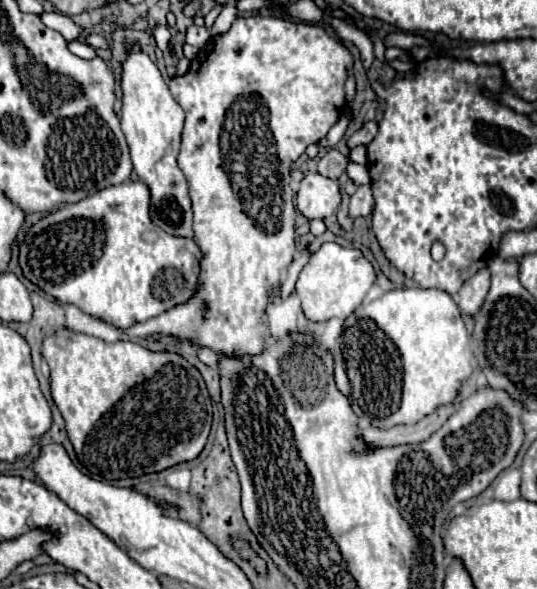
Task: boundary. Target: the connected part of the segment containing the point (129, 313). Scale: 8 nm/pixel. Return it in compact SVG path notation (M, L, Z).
M140 180L108 186L76 204L60 206L30 228L18 256L24 276L38 288L116 328L146 322L190 300L192 296L154 296L152 282L166 268L176 268L182 276L194 274L198 280L200 260L202 252L194 240L172 236L150 220L150 190Z

